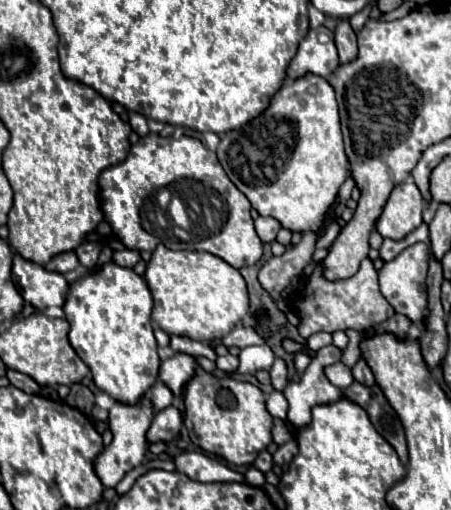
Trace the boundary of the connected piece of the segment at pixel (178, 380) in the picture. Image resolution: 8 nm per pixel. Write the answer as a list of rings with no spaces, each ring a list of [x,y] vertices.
[[[174,352],[170,358],[162,360],[158,378],[170,388],[174,398],[180,398],[186,382],[196,374],[198,368],[200,366],[198,366],[194,356],[182,354],[182,352]]]

